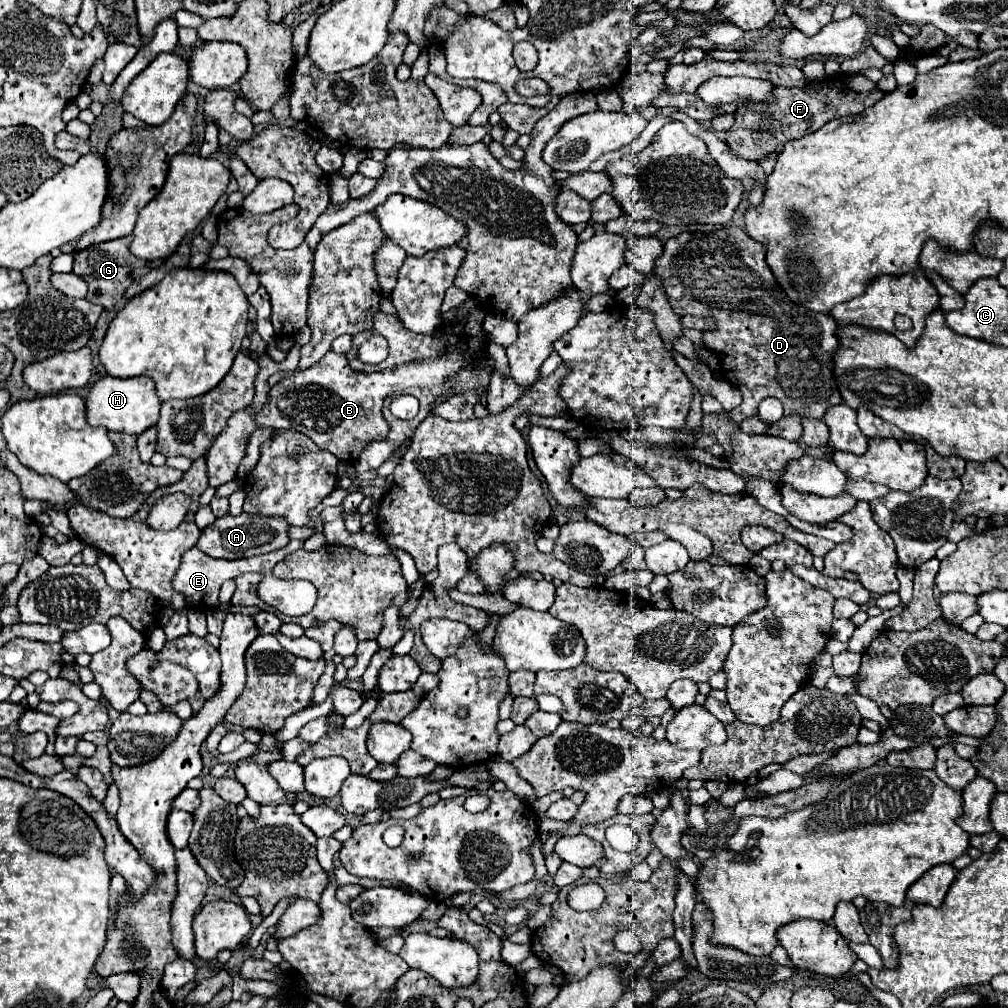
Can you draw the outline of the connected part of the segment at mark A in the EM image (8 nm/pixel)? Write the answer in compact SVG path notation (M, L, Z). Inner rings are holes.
M239 514L239 516L223 516L217 518L211 526L201 530L197 540L197 548L211 558L249 558L257 554L269 554L289 544L289 522L281 516L255 516L255 514Z

